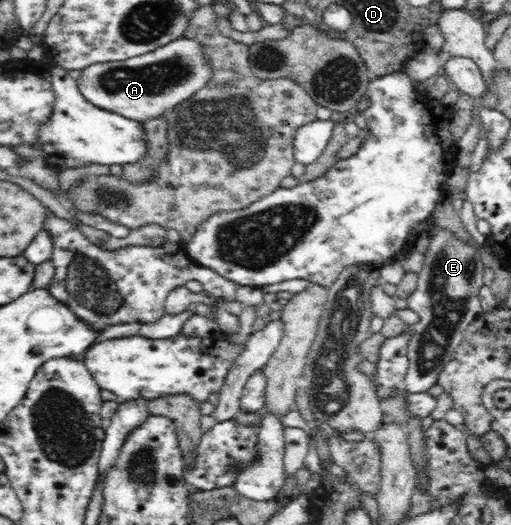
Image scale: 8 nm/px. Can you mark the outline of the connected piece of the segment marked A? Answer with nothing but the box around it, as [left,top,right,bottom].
[76,39,214,122]

